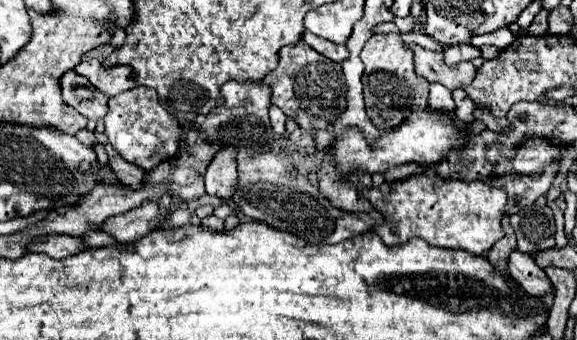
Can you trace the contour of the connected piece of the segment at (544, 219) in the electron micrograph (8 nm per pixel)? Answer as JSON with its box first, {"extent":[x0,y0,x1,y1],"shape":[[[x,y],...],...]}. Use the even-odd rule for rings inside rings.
{"extent":[509,203,555,255],"shape":[[[531,203],[519,213],[509,215],[509,223],[517,235],[517,247],[523,253],[535,255],[555,245],[555,221],[547,205]]]}

